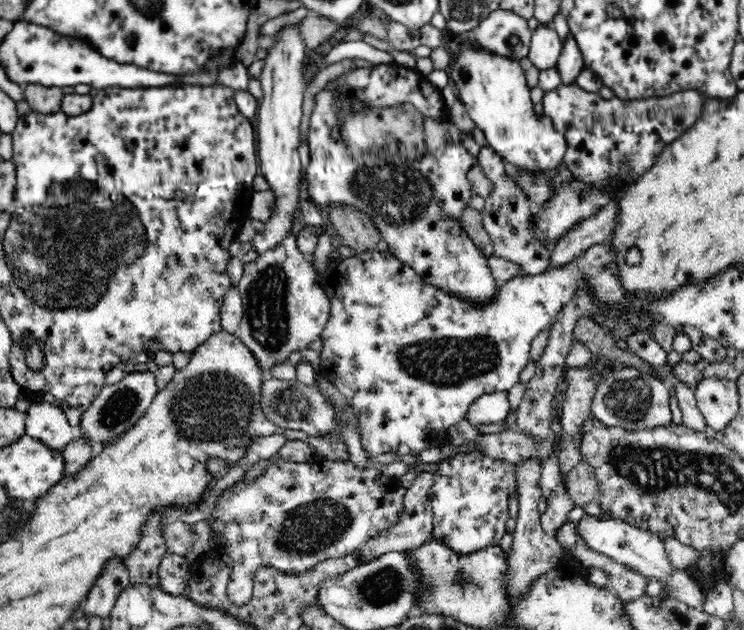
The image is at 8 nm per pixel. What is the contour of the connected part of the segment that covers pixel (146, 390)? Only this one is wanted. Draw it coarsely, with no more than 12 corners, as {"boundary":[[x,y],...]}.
{"boundary":[[128,373],[83,408],[77,438],[93,456],[139,423],[154,373]]}

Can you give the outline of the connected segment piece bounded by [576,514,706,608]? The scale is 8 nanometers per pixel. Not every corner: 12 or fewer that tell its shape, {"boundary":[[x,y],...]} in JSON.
{"boundary":[[584,516],[580,542],[699,608],[705,590],[673,569],[664,544],[620,519]]}

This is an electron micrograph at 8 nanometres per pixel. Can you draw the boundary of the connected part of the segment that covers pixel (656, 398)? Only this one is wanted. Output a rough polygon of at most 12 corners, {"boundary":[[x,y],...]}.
{"boundary":[[634,367],[609,370],[594,418],[626,430],[670,422],[662,380]]}

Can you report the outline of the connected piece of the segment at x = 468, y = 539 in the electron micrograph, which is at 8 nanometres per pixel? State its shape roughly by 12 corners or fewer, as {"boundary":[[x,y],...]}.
{"boundary":[[514,463],[437,468],[432,535],[462,554],[500,544]]}

